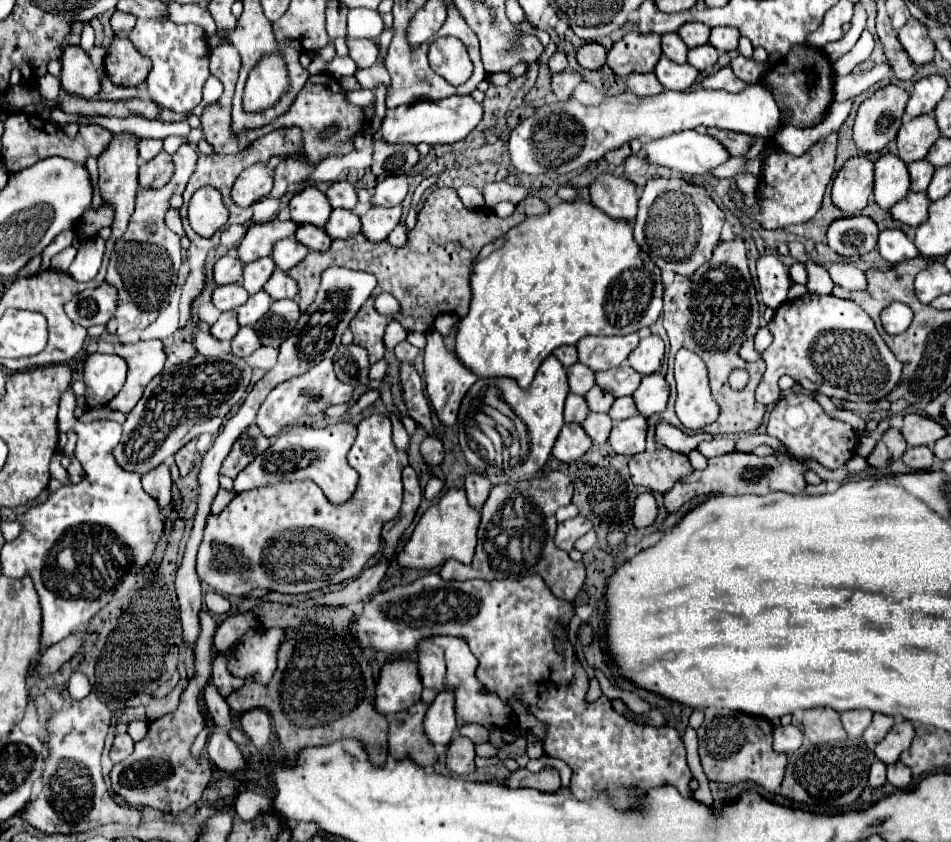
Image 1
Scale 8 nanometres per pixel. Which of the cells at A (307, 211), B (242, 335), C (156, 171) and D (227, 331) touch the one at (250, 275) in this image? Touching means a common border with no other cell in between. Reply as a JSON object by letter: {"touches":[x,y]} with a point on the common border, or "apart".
{"A":"apart","B":"apart","C":"apart","D":"apart"}

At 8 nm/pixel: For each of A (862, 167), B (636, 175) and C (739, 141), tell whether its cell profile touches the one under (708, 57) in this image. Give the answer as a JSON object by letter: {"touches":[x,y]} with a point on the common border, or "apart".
{"A":"apart","B":"apart","C":"apart"}

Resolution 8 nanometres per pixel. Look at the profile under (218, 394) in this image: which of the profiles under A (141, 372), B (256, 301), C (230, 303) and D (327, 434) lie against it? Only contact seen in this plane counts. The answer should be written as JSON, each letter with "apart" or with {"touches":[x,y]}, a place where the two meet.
{"A":{"touches":[144,389]},"B":"apart","C":"apart","D":"apart"}

